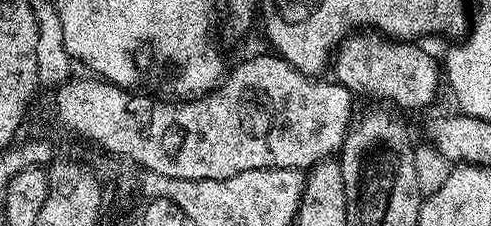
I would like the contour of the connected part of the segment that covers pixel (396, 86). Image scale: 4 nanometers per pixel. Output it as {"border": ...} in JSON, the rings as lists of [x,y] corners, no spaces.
{"border":[[[374,31],[351,32],[342,38],[342,44],[333,54],[333,80],[348,87],[359,98],[379,97],[382,100],[379,102],[389,103],[399,110],[422,109],[432,104],[438,93],[440,65],[434,62],[428,50],[418,45],[421,44],[391,39]]]}

